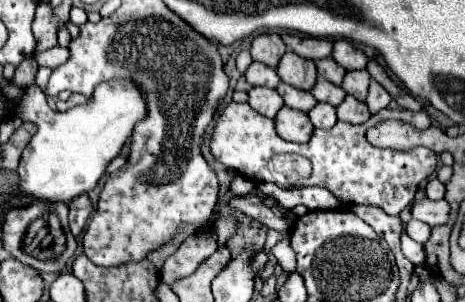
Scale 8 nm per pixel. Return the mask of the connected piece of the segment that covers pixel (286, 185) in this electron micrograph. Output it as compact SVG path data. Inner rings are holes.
M230 102L222 110L214 126L210 152L226 168L236 170L248 180L272 182L284 190L302 186L324 186L334 192L342 202L374 204L388 214L398 216L414 200L418 184L434 174L437 156L425 147L417 147L407 152L374 148L366 140L366 132L384 120L400 120L416 126L418 130L430 126L430 118L424 110L410 112L402 108L384 108L364 124L352 126L348 122L336 122L336 126L330 130L314 130L314 136L308 144L294 144L282 140L276 134L274 120L256 114L256 110L252 110L248 104Z

